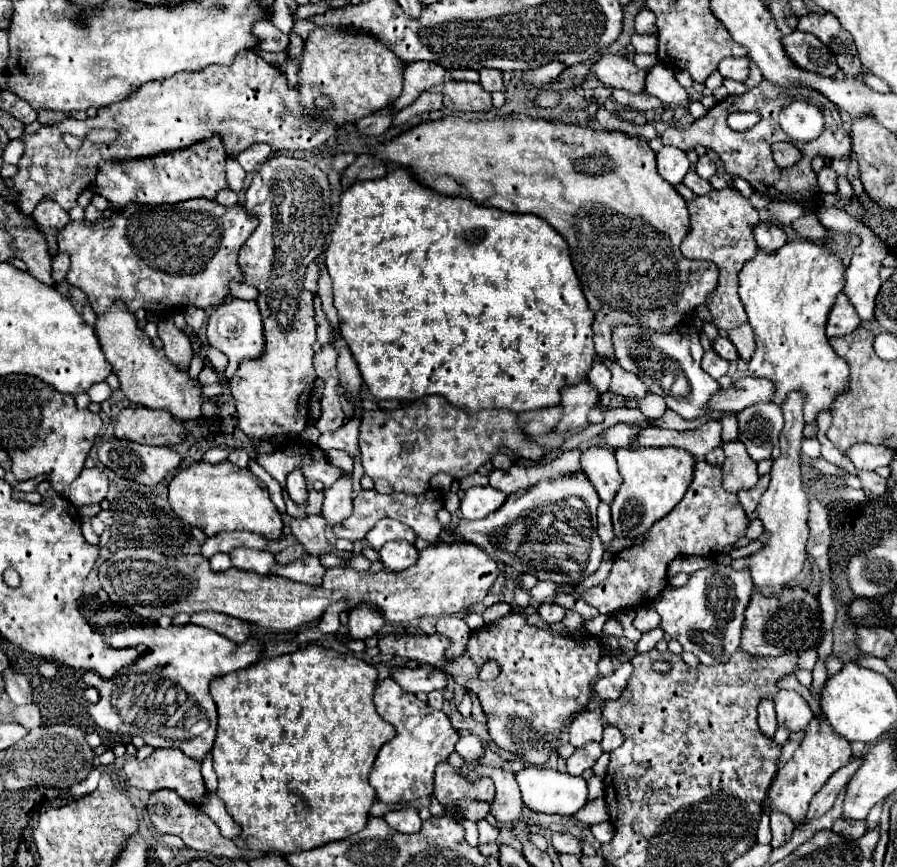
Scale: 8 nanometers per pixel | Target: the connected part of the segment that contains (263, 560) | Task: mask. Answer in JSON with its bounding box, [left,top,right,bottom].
[230,548,290,576]

